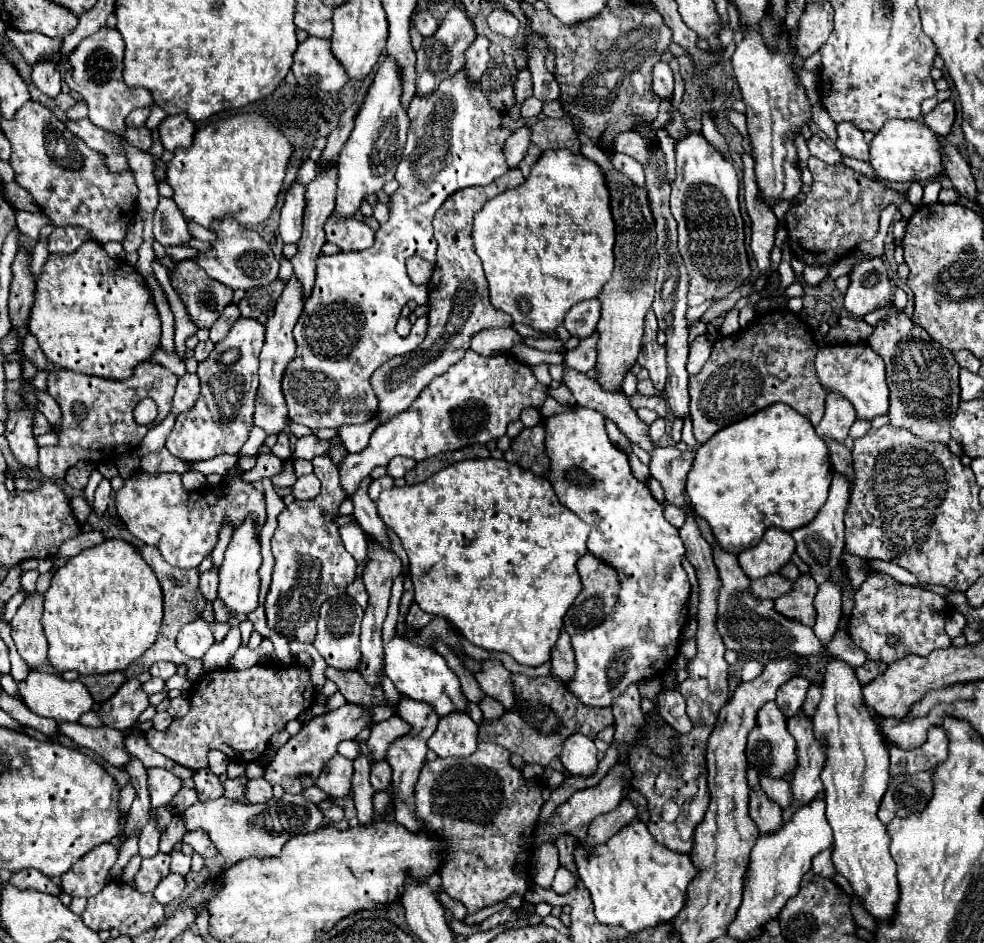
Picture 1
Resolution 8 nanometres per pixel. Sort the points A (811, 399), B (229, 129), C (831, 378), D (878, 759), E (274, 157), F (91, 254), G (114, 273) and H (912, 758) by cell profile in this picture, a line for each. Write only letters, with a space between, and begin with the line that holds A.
A
B E
C
D
F G
H

